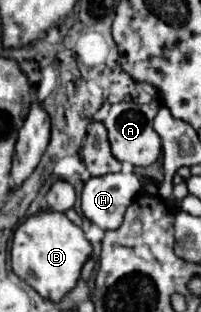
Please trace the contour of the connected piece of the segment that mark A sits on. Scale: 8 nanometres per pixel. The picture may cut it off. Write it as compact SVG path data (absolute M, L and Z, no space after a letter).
M153 100L149 104L137 104L137 102L119 102L111 104L109 116L105 118L105 128L109 132L109 144L111 152L119 162L131 162L133 166L149 166L153 164L161 154L161 140L157 132L153 130L153 118L159 110L159 102Z

